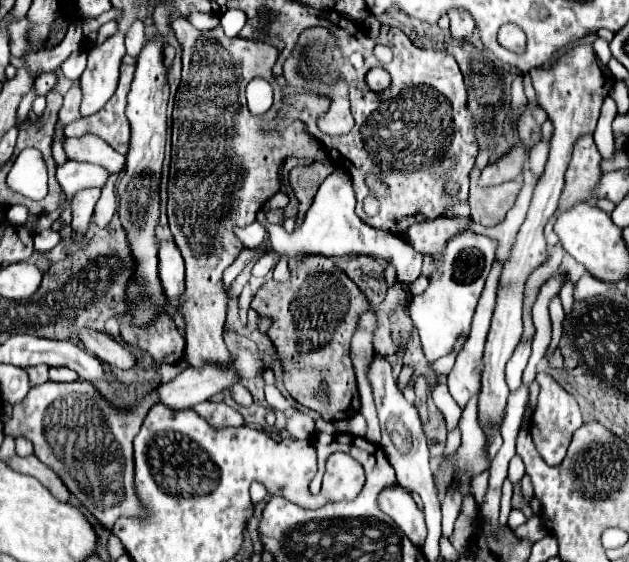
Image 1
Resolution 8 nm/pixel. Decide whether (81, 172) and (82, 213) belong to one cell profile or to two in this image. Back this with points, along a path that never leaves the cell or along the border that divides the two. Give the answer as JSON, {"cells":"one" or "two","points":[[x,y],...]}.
{"cells":"two","points":[[72,198],[75,196],[75,193],[78,193],[79,191],[81,191],[81,189],[102,188]]}

